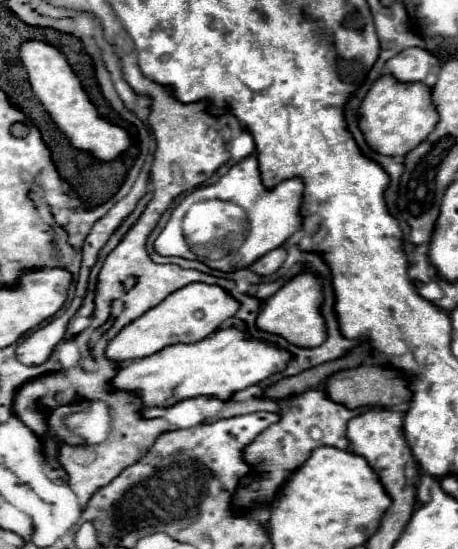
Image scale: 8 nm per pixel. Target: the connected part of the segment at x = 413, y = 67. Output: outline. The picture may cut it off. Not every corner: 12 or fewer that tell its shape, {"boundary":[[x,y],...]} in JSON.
{"boundary":[[422,48],[402,50],[384,64],[398,82],[422,82],[438,58]]}

